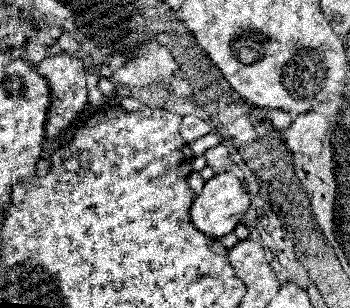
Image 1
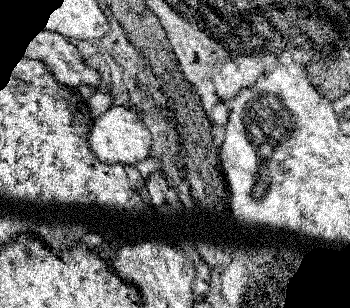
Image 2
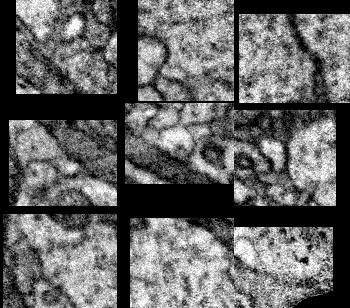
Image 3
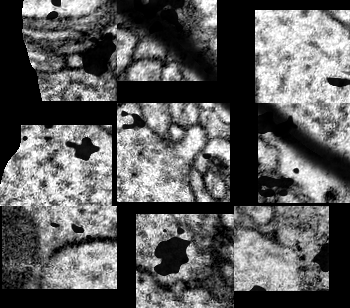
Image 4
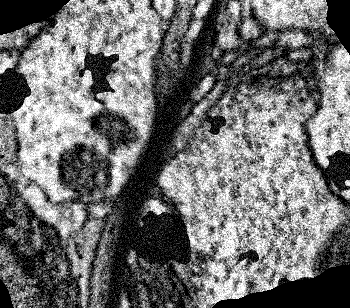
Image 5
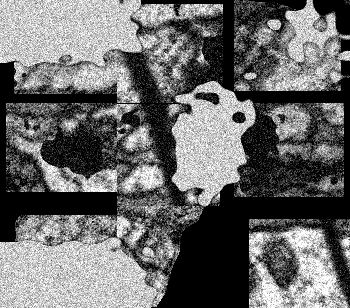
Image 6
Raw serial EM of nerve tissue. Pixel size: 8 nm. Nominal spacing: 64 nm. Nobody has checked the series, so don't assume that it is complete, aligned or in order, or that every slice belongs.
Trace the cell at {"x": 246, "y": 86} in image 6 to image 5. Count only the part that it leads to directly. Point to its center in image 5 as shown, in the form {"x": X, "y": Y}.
{"x": 248, "y": 29}

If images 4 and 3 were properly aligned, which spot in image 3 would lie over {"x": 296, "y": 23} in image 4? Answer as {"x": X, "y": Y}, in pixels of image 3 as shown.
{"x": 66, "y": 270}

